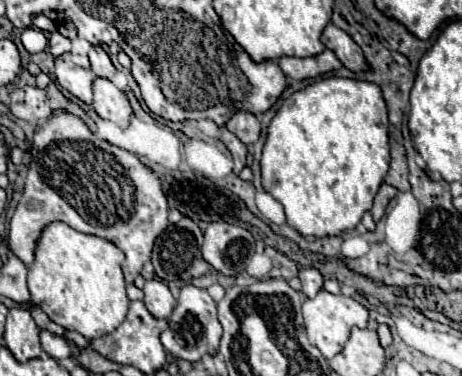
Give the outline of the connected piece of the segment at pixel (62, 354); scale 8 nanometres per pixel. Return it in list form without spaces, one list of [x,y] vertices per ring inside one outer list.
[[[42,330],[40,332],[40,344],[42,348],[56,360],[62,360],[62,358],[70,358],[70,348],[66,344],[64,338],[48,332],[48,330]]]

